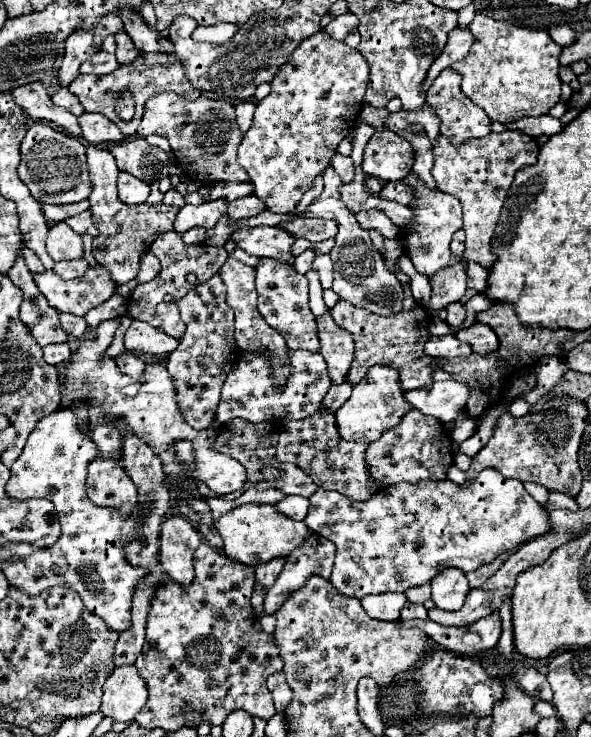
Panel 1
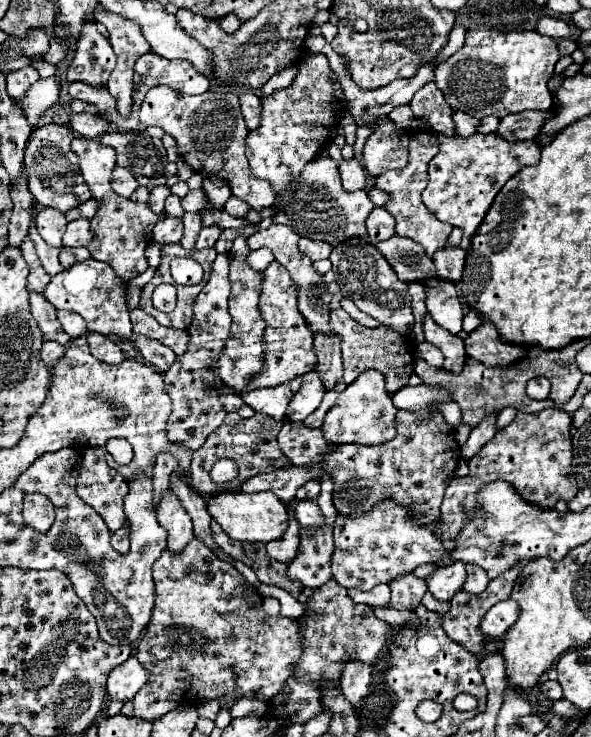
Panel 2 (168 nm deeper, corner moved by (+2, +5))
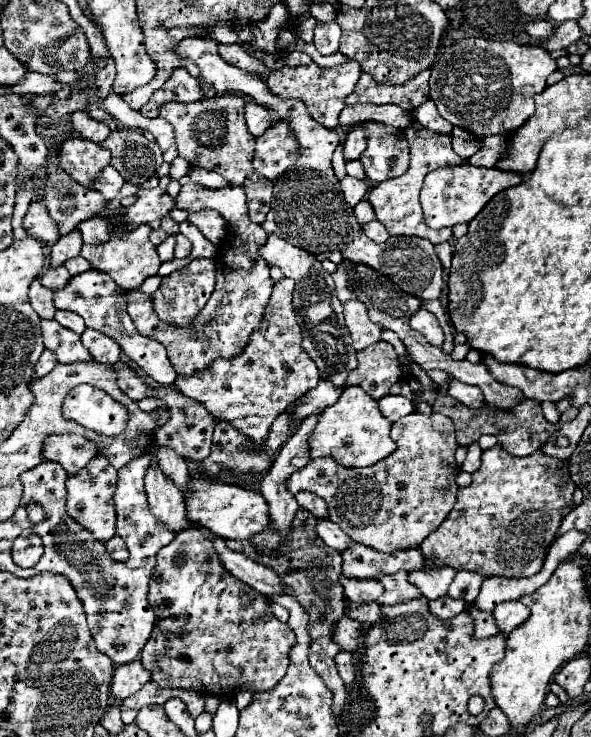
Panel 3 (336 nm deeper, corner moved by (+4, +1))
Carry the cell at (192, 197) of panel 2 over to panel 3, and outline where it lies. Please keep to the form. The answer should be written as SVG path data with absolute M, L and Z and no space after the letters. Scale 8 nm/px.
M189 182L181 186L179 200L175 198L175 204L181 210L187 212L199 212L205 208L213 208L219 214L223 214L227 222L227 234L221 240L217 248L217 286L205 304L205 308L193 318L185 328L177 328L175 324L167 324L157 318L153 310L151 296L139 294L137 290L127 292L127 312L139 330L141 336L153 338L161 342L167 348L167 356L175 368L177 374L191 376L197 370L205 370L211 360L215 358L233 358L243 352L245 344L249 342L249 336L253 330L261 324L261 314L265 310L265 304L269 302L269 294L273 290L273 280L269 276L269 264L261 258L259 248L265 244L265 230L257 224L253 224L247 216L247 204L245 204L245 192L237 186L225 186L225 188L207 188L197 182Z

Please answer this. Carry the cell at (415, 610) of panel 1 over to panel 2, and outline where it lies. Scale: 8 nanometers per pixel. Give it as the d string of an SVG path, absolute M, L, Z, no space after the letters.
M413 574L403 576L395 582L389 584L391 586L391 602L389 606L395 610L407 610L407 608L415 608L421 604L423 594L427 592L427 584L419 578L415 578Z

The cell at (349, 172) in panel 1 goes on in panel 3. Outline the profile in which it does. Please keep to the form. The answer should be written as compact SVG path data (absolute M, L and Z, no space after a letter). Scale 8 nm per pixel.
M345 176L341 180L341 188L343 188L343 194L345 194L345 200L347 204L353 208L357 206L357 202L361 202L365 198L365 192L367 192L367 186L363 180L357 180L357 178L351 178L351 176Z

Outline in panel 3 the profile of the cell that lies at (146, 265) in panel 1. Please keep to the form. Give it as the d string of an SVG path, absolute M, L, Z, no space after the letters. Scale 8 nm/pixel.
M171 236L171 238L167 238L161 246L157 246L157 254L159 254L159 258L165 262L165 260L173 260L173 248L175 248L175 244L177 244L177 240Z

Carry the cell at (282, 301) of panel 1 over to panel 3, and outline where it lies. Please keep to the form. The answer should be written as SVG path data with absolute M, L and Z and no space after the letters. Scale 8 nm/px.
M283 278L275 284L265 306L261 326L251 334L237 358L217 358L205 370L191 376L177 376L175 388L201 402L217 420L229 422L253 444L261 446L269 436L273 420L319 382L315 362L301 348L301 328L291 304L295 282Z

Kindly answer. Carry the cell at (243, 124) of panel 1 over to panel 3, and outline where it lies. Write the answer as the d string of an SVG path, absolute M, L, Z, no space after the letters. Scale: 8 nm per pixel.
M255 102L245 104L245 120L247 120L247 128L253 136L261 136L273 124L271 112Z

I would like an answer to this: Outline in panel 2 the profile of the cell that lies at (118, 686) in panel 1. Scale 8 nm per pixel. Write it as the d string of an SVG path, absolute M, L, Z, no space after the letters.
M129 658L123 664L115 666L107 678L107 694L109 700L127 702L133 700L133 696L143 688L149 674L143 668L143 664L137 658Z

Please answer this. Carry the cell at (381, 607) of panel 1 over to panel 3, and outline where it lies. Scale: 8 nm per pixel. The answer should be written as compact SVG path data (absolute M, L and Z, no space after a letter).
M341 574L341 586L349 602L373 602L383 592L381 582L373 578L359 580L359 578L345 578L345 574Z

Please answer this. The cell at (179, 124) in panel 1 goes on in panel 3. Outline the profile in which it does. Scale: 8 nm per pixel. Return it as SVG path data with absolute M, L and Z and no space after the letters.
M223 94L215 98L203 98L197 102L181 104L181 102L167 102L161 106L159 116L173 124L177 134L179 156L185 158L191 166L201 166L205 170L213 170L221 174L229 184L241 186L247 194L249 218L255 224L261 224L269 212L269 202L273 194L273 182L261 178L257 170L253 170L253 154L255 154L255 138L249 134L243 118L245 98Z

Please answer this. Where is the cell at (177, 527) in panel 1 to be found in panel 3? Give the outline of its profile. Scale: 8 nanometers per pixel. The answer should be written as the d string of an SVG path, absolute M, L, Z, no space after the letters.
M149 466L145 474L145 492L149 498L151 512L157 520L161 520L169 530L179 532L189 528L185 518L185 498L165 474L161 474L159 466Z

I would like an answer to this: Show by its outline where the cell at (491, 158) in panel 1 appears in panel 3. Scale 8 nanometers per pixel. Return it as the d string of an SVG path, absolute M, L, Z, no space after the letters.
M471 164L437 168L425 176L425 184L421 188L421 206L425 212L425 222L431 228L445 228L455 226L459 222L471 222L497 192L519 186L521 182L521 174L503 172L499 168L475 168Z

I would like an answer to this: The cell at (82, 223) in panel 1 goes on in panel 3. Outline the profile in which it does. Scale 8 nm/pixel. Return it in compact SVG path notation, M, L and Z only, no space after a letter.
M73 230L67 236L61 236L59 242L51 250L49 266L51 268L57 268L57 266L65 264L69 258L79 256L81 254L81 246L83 246L83 240L81 240L81 232L79 230Z

